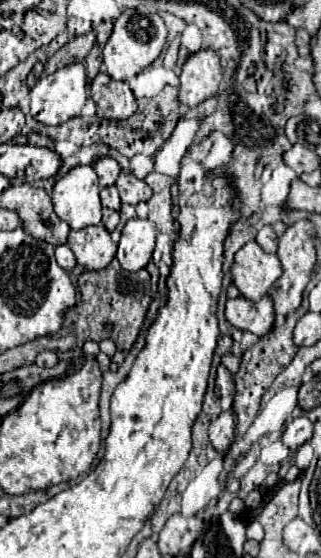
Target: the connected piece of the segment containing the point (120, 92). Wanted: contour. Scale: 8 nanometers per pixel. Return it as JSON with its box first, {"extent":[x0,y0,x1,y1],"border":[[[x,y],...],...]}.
{"extent":[90,74,136,120],"border":[[[98,74],[92,80],[90,96],[100,118],[126,120],[136,112],[136,98],[130,86],[126,82],[112,80],[108,74]]]}

